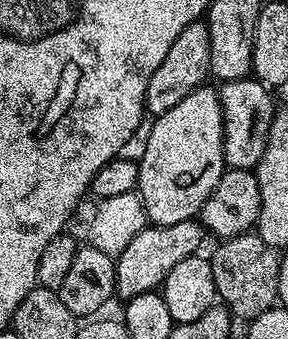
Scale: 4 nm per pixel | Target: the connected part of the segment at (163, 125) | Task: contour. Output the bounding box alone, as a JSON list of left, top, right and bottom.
[136,88,225,225]

